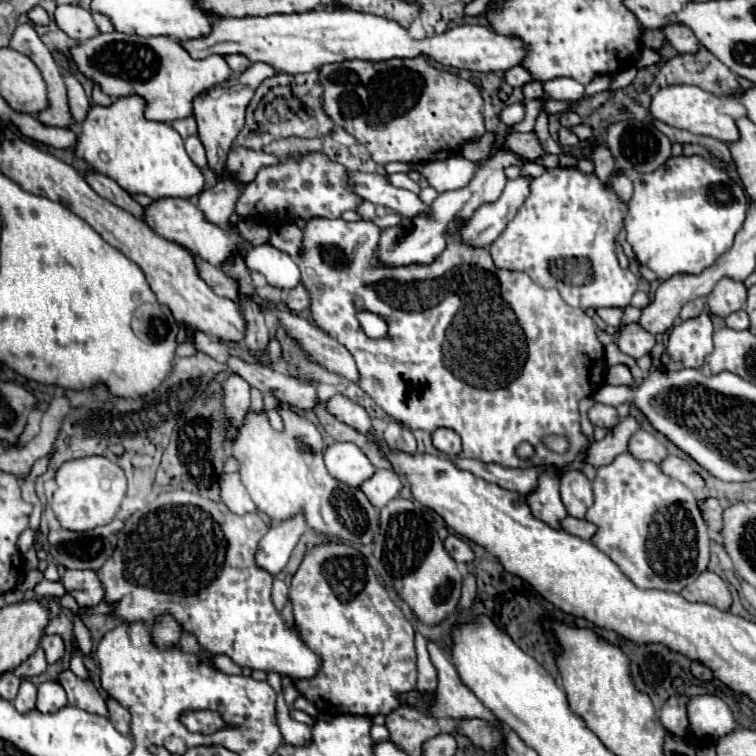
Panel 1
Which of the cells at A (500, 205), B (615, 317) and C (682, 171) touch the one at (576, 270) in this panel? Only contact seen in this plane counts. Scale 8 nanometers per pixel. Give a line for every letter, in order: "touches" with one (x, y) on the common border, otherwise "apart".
A: touches (514, 215)
B: touches (610, 306)
C: touches (625, 216)

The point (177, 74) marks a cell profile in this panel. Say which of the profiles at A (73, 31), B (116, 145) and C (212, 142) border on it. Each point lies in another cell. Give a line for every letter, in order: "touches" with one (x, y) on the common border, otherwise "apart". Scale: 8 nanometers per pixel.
A: touches (89, 38)
B: touches (145, 108)
C: touches (206, 91)

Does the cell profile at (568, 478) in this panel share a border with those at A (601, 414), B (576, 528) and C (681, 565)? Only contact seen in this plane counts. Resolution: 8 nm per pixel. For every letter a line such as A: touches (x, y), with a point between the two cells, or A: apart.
A: apart
B: touches (575, 516)
C: touches (593, 498)

